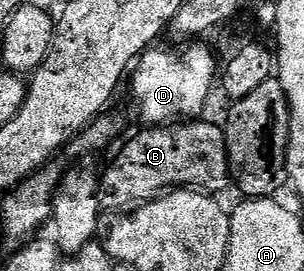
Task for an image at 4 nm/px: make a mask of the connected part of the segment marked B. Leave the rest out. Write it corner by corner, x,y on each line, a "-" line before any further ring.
197,118
191,122
177,122
167,126
148,126
140,132
113,160
100,180
100,206
105,213
124,214
142,204
158,199
173,190
203,190
209,194
220,194
230,184
228,166
228,138
223,127
207,124
207,119

